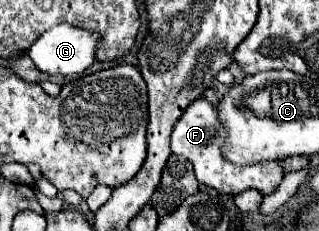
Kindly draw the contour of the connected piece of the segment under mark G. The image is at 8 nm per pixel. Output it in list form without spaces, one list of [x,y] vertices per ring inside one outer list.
[[[59,24],[55,28],[49,28],[43,36],[39,36],[39,40],[31,44],[27,54],[31,56],[33,64],[45,74],[75,76],[75,74],[83,74],[95,62],[95,50],[101,44],[101,38],[103,36],[99,36],[99,32],[75,28],[71,24]]]

